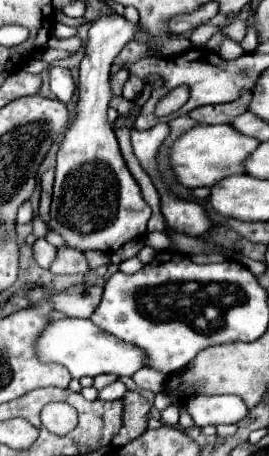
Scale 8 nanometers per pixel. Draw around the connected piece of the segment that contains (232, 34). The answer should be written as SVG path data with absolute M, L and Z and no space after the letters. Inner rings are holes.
M235 18L235 20L231 20L229 26L223 28L223 32L225 32L231 40L241 42L243 36L245 36L245 32L247 32L247 28L249 28L249 24L247 24L243 18Z

